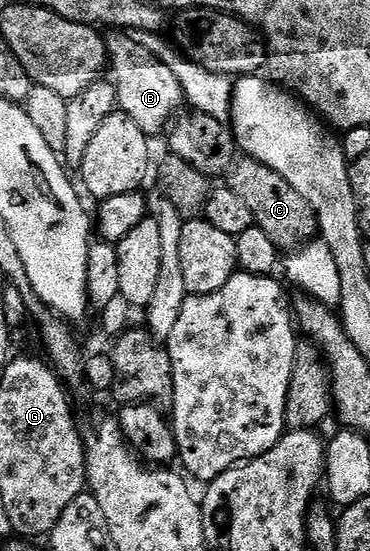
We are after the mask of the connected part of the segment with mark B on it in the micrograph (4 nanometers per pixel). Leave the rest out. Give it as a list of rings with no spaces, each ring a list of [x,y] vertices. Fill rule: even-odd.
[[[111,32],[106,35],[109,78],[115,83],[117,106],[122,113],[131,117],[133,124],[149,136],[162,135],[169,123],[180,113],[184,105],[183,89],[177,84],[177,76],[169,72],[165,63],[141,48],[127,32]]]

